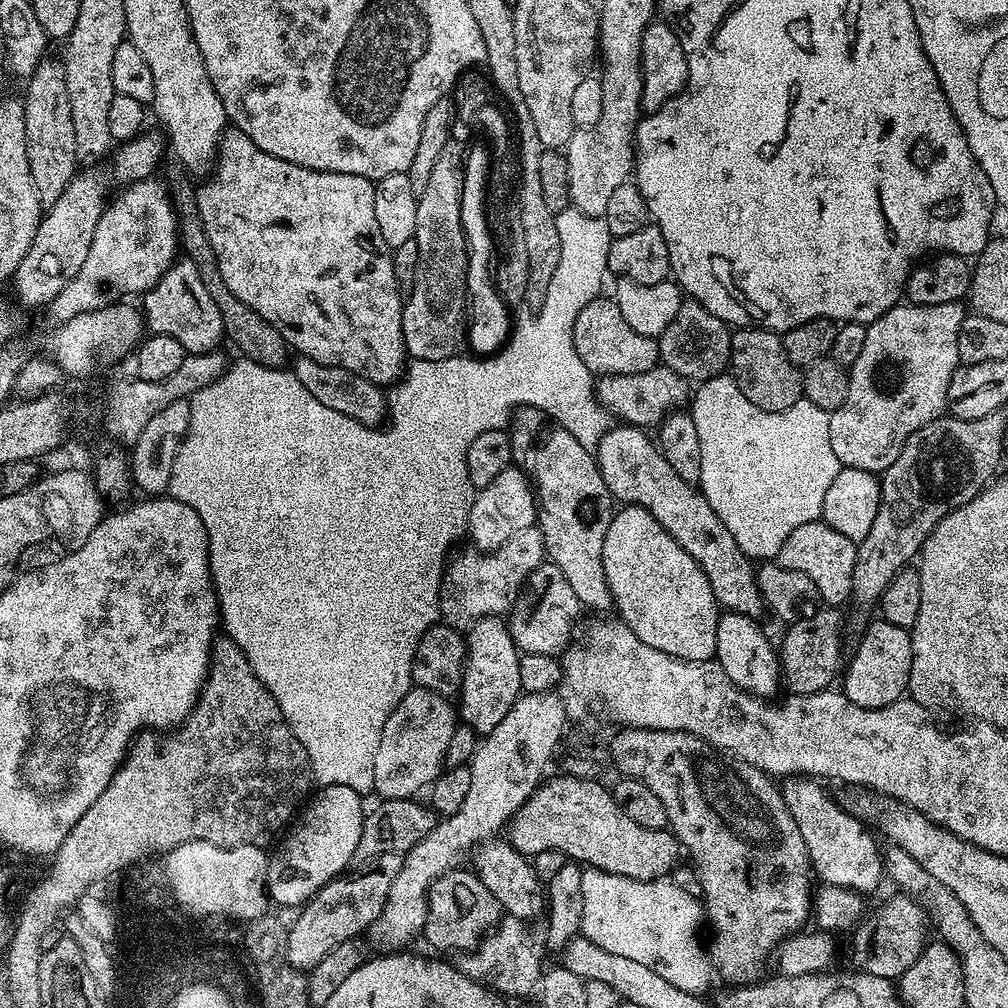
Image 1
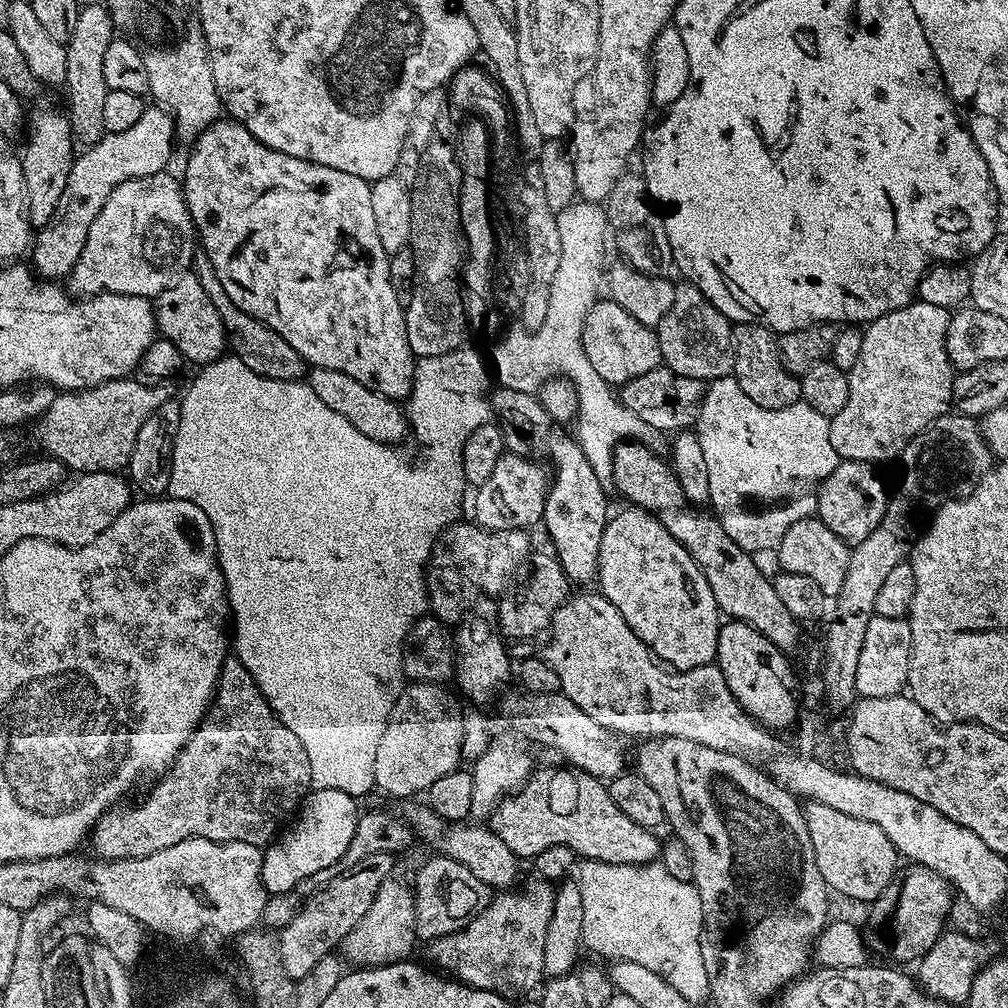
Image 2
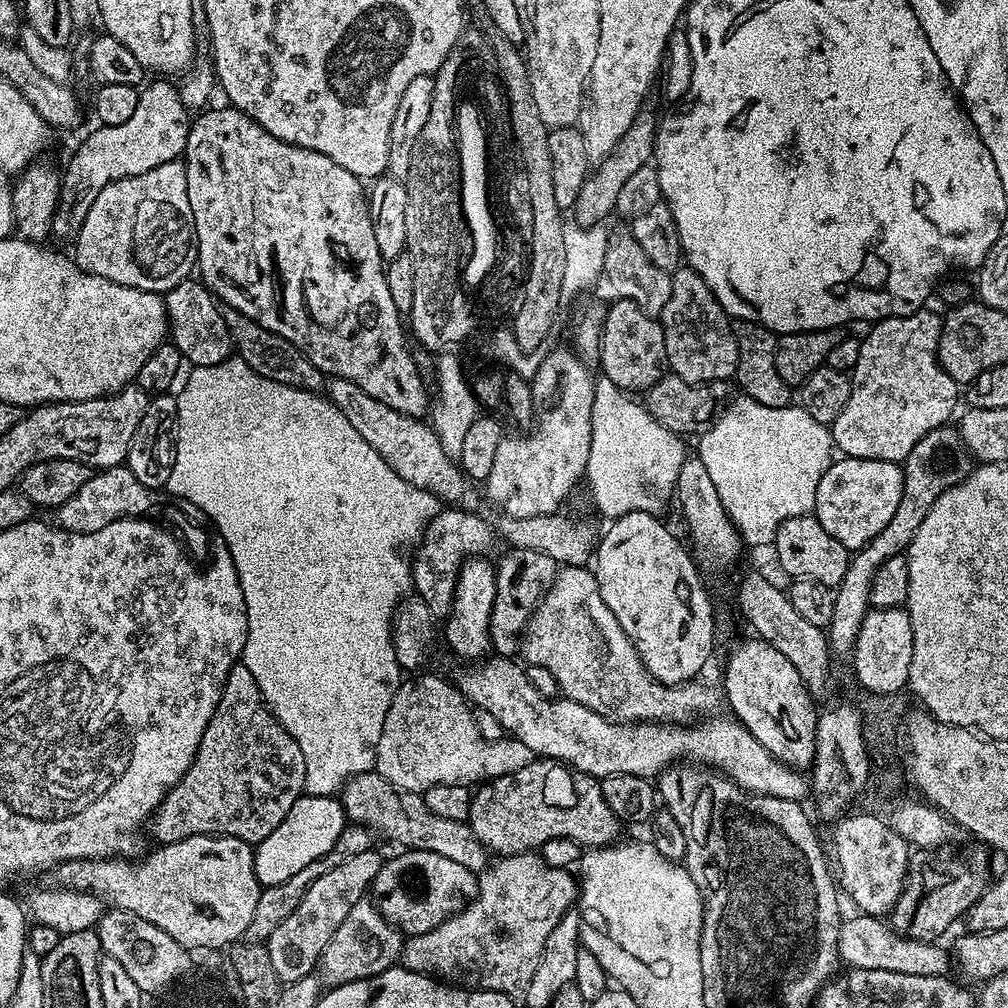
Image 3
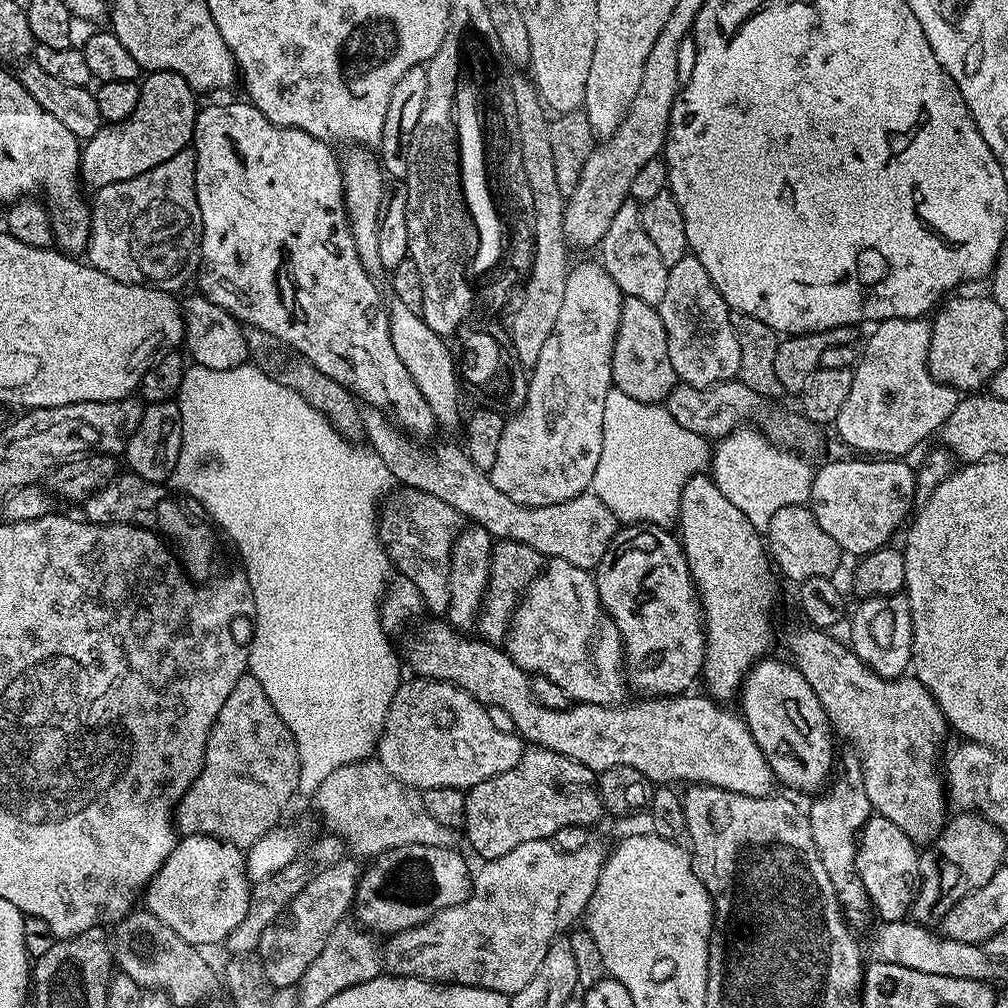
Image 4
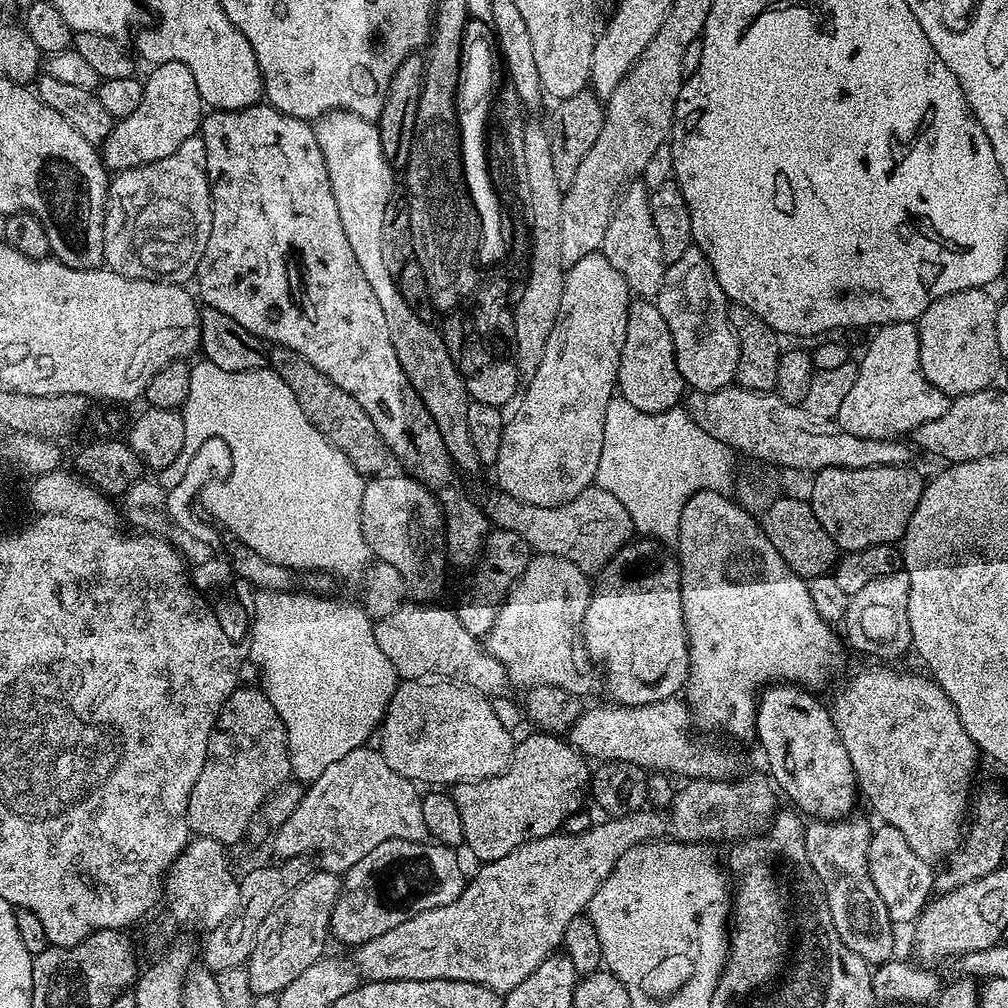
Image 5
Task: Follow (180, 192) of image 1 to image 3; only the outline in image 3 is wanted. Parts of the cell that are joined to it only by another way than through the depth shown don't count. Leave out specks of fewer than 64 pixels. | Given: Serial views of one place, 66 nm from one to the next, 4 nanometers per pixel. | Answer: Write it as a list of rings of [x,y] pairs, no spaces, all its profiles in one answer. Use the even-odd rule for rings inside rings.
[[[220,304],[220,313],[222,322],[226,322],[235,355],[247,362],[255,372],[262,374],[262,378],[270,378],[274,382],[282,382],[286,386],[294,386],[307,392],[319,393],[325,387],[325,373],[320,372],[318,366],[314,366],[314,362],[310,362],[310,358],[306,358],[306,354],[286,338],[266,330],[258,322],[254,322],[254,318],[246,318],[228,304]]]

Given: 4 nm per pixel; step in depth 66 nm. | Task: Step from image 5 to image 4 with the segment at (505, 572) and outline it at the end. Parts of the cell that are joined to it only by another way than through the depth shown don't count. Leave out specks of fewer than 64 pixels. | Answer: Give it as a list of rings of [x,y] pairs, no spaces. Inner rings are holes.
[[[496,540],[492,546],[492,561],[490,562],[490,578],[488,579],[488,589],[484,592],[484,602],[480,605],[480,614],[476,618],[475,631],[479,639],[487,644],[503,645],[508,639],[508,630],[512,626],[512,616],[516,613],[516,606],[520,603],[525,592],[534,582],[534,578],[539,576],[540,569],[546,563],[545,557],[538,554],[530,546],[522,546],[513,540]]]

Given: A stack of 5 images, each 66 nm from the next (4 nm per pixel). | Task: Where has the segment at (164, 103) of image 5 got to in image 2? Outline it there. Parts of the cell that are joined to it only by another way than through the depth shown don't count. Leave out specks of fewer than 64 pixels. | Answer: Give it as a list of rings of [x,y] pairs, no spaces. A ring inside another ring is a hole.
[[[148,106],[145,107],[142,118],[138,118],[138,122],[130,126],[130,130],[105,132],[98,143],[85,147],[84,153],[81,156],[79,153],[72,161],[70,178],[66,178],[62,198],[58,198],[58,206],[54,209],[50,222],[46,222],[46,226],[35,233],[34,243],[30,248],[31,267],[39,275],[41,272],[44,275],[41,277],[44,278],[67,277],[82,254],[82,246],[86,246],[90,222],[98,218],[98,210],[106,206],[106,198],[110,198],[112,191],[122,182],[165,171],[172,160],[172,143],[177,143],[177,140],[176,124],[168,109],[163,106]]]

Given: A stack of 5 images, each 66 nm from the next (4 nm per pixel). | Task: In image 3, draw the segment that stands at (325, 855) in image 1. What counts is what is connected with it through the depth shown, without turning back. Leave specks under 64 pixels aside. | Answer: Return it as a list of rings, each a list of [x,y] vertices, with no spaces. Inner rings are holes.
[[[307,794],[300,796],[298,802],[290,806],[290,814],[286,814],[286,818],[282,818],[282,822],[278,822],[278,826],[274,826],[274,830],[270,830],[270,834],[266,834],[266,838],[262,838],[262,842],[255,845],[254,874],[258,878],[261,889],[278,886],[286,882],[286,878],[294,878],[298,870],[306,870],[310,862],[321,860],[326,854],[330,854],[345,827],[344,805],[336,796],[309,796]]]

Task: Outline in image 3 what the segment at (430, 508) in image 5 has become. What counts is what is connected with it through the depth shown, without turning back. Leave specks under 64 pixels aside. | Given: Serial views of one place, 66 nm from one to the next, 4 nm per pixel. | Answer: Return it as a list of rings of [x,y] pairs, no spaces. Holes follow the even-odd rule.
[[[448,506],[441,510],[424,532],[424,538],[414,552],[416,557],[413,555],[410,560],[415,591],[437,618],[446,618],[452,612],[454,590],[464,561],[487,553],[484,551],[492,544],[493,525],[491,528],[482,517],[464,510],[460,506]]]

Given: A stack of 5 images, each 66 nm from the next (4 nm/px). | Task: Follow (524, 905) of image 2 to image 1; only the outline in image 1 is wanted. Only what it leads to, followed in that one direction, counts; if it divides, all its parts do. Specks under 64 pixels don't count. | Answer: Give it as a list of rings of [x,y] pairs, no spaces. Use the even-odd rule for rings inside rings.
[[[505,915],[484,937],[479,948],[463,953],[459,957],[460,972],[469,976],[471,980],[477,980],[484,987],[491,988],[493,992],[504,998],[528,996],[531,992],[533,995],[542,979],[546,948],[541,937],[539,940],[528,928],[530,927],[525,921]]]

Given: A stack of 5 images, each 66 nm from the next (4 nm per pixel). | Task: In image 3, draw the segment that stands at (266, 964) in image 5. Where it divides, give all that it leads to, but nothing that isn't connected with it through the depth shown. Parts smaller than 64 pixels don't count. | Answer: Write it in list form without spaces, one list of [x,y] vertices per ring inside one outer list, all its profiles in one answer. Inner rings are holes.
[[[369,850],[326,870],[326,874],[322,874],[322,878],[315,880],[306,890],[294,914],[290,914],[290,918],[286,918],[286,922],[281,922],[275,928],[274,934],[270,934],[266,947],[271,965],[285,985],[313,974],[320,963],[322,950],[326,950],[326,942],[330,942],[334,930],[342,926],[346,914],[350,914],[350,910],[354,910],[354,906],[365,899],[366,893],[371,889],[374,878],[384,862],[383,855],[379,856],[376,850]]]

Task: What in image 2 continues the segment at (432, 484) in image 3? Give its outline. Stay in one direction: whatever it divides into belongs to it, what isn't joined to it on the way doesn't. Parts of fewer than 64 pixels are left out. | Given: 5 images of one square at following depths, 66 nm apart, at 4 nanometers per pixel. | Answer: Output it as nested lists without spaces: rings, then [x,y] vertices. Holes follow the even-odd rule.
[[[313,367],[307,373],[306,383],[314,390],[314,394],[318,394],[318,398],[322,398],[322,402],[326,402],[326,406],[330,406],[330,410],[342,414],[342,418],[346,418],[354,430],[362,430],[366,438],[374,438],[374,442],[379,444],[396,446],[404,435],[409,435],[410,425],[405,409],[397,401],[386,398],[386,394],[378,394],[378,390],[362,386],[362,382],[354,382],[350,374],[342,374],[342,370]]]

